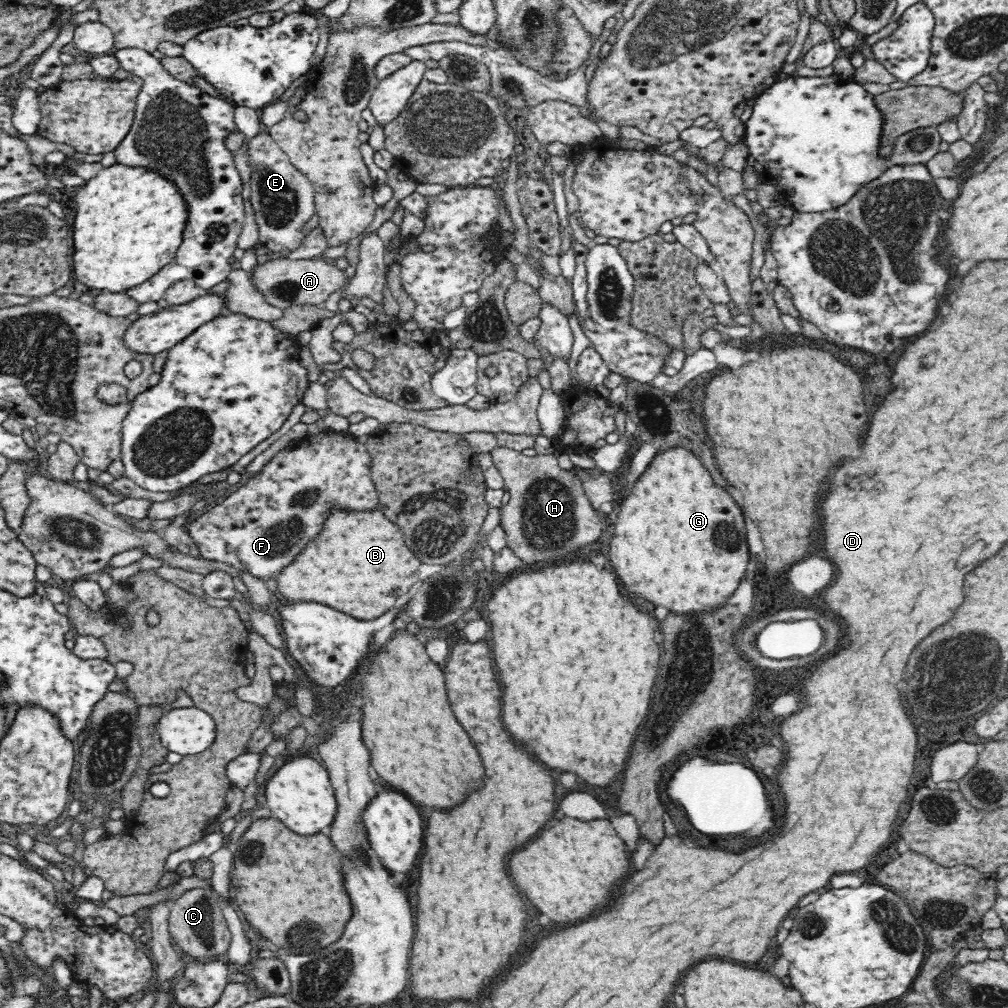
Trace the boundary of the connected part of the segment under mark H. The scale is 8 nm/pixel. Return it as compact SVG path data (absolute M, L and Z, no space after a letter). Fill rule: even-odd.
M496 446L489 453L508 488L505 502L500 507L501 523L506 532L508 547L516 552L516 556L520 560L524 560L526 564L558 562L568 556L574 556L576 552L584 550L586 546L590 546L592 542L596 542L602 536L602 519L597 515L596 509L584 492L583 482L576 475L572 475L570 470L560 469L554 454L538 454L534 458L528 458L521 452L502 446Z

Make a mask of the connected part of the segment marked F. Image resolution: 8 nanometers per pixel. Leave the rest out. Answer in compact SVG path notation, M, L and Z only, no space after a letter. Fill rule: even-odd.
M322 429L315 435L303 438L293 449L280 451L267 462L260 474L230 494L222 503L211 508L188 525L189 536L204 559L230 564L263 580L276 579L294 558L323 530L323 522L330 508L344 510L372 510L379 507L376 487L370 478L370 455L362 440L348 432Z

